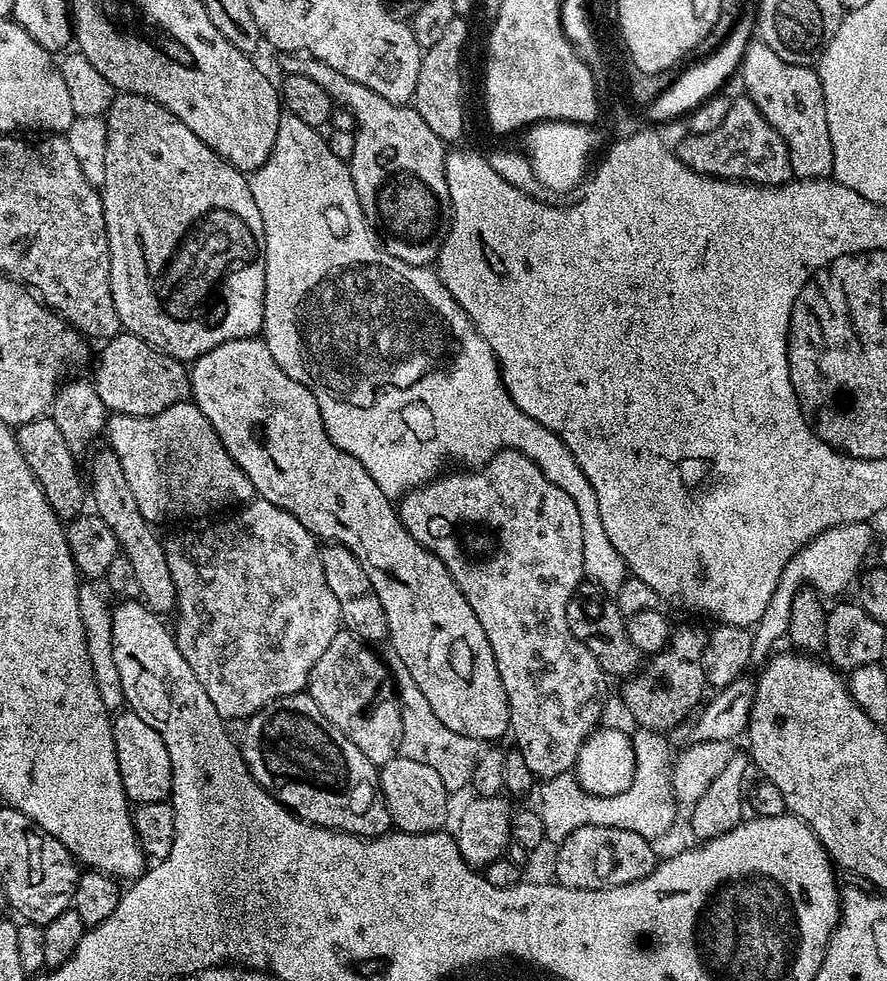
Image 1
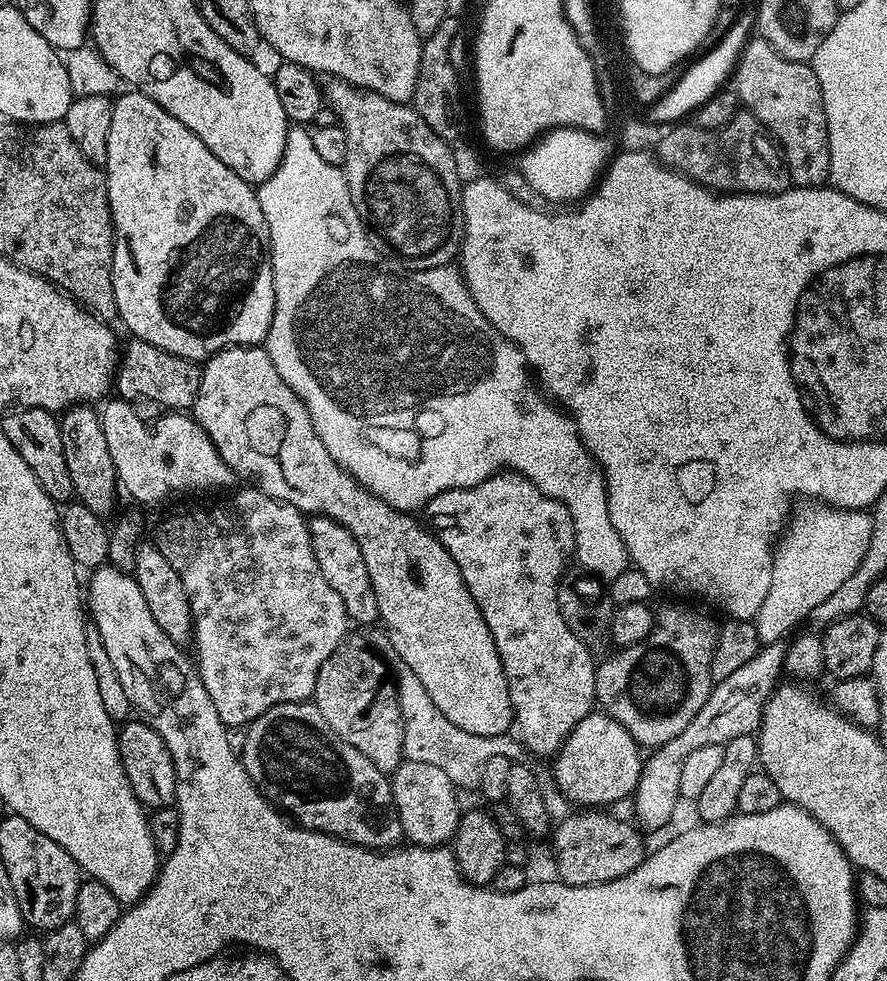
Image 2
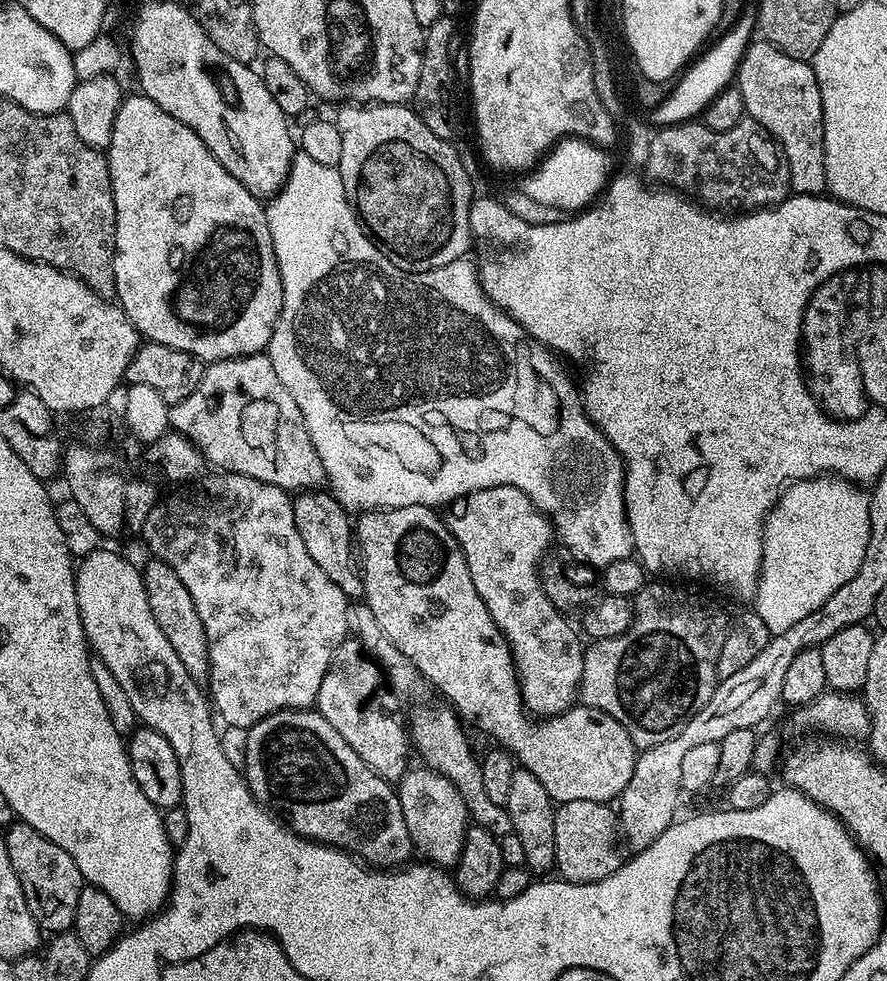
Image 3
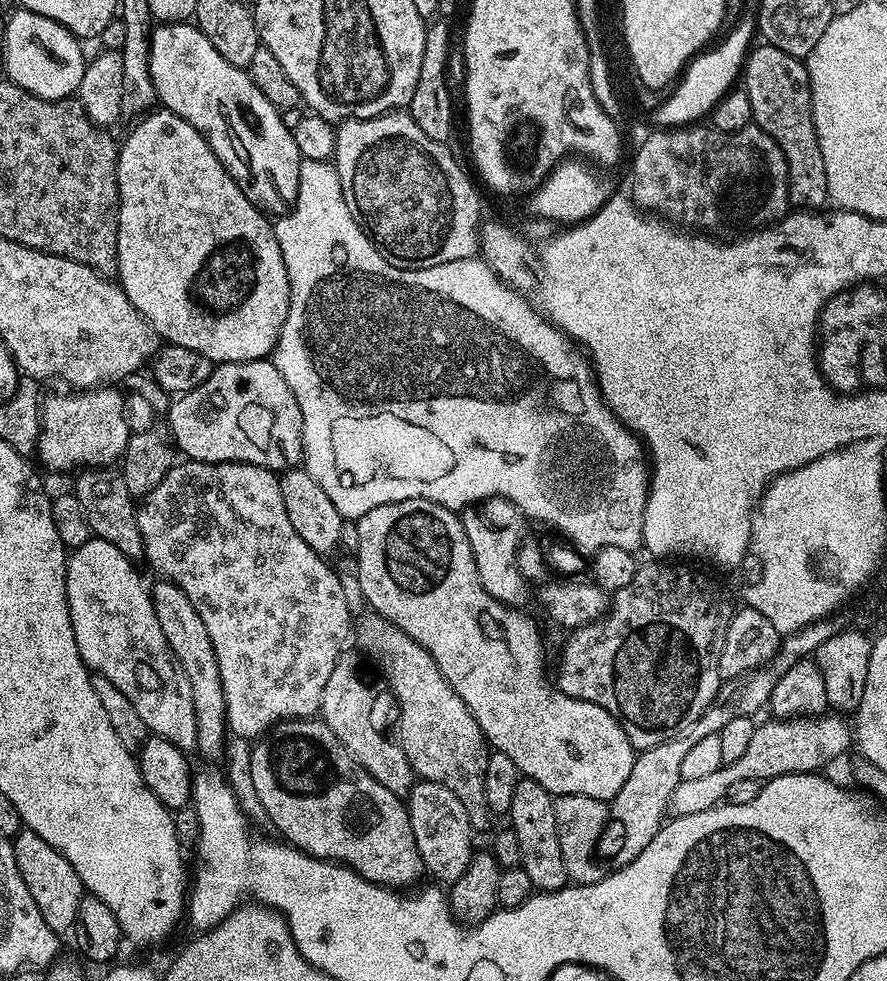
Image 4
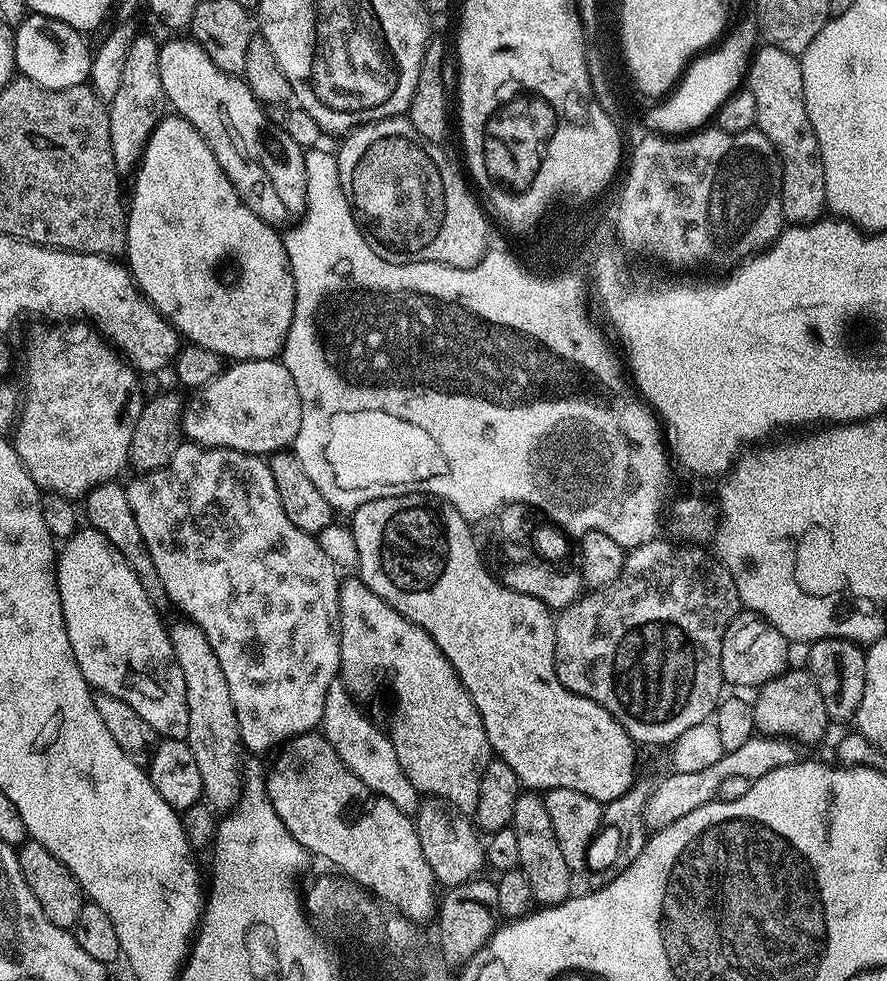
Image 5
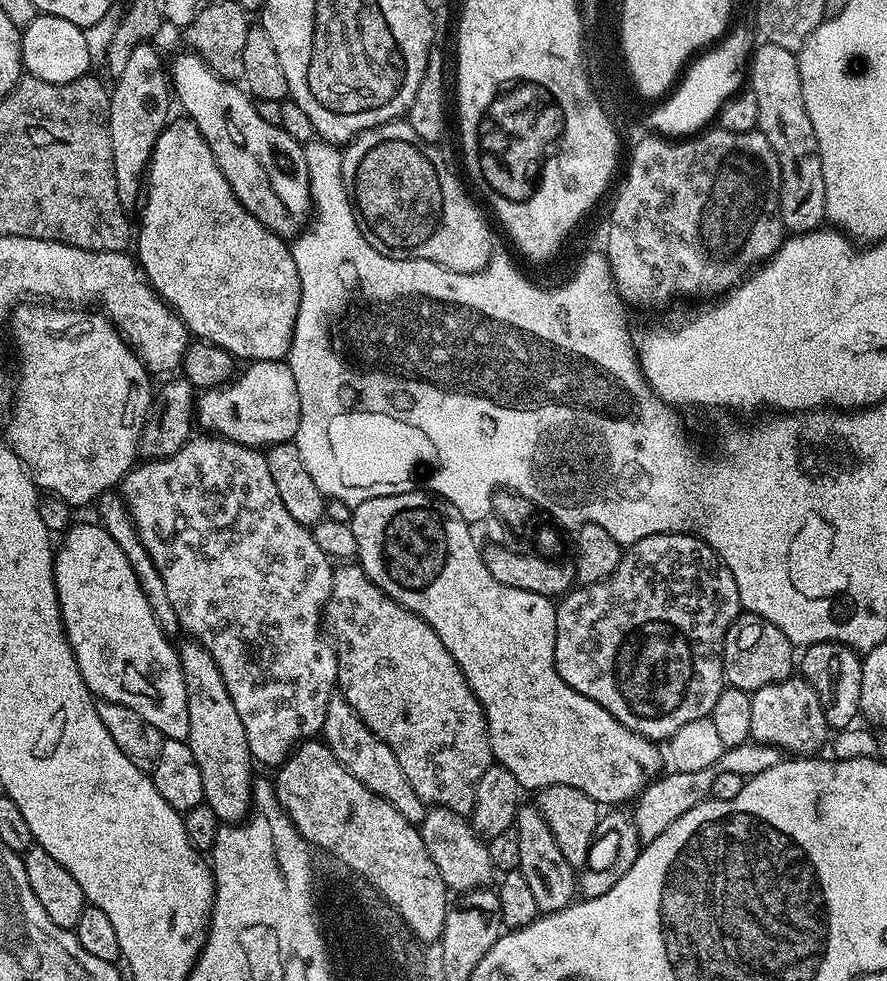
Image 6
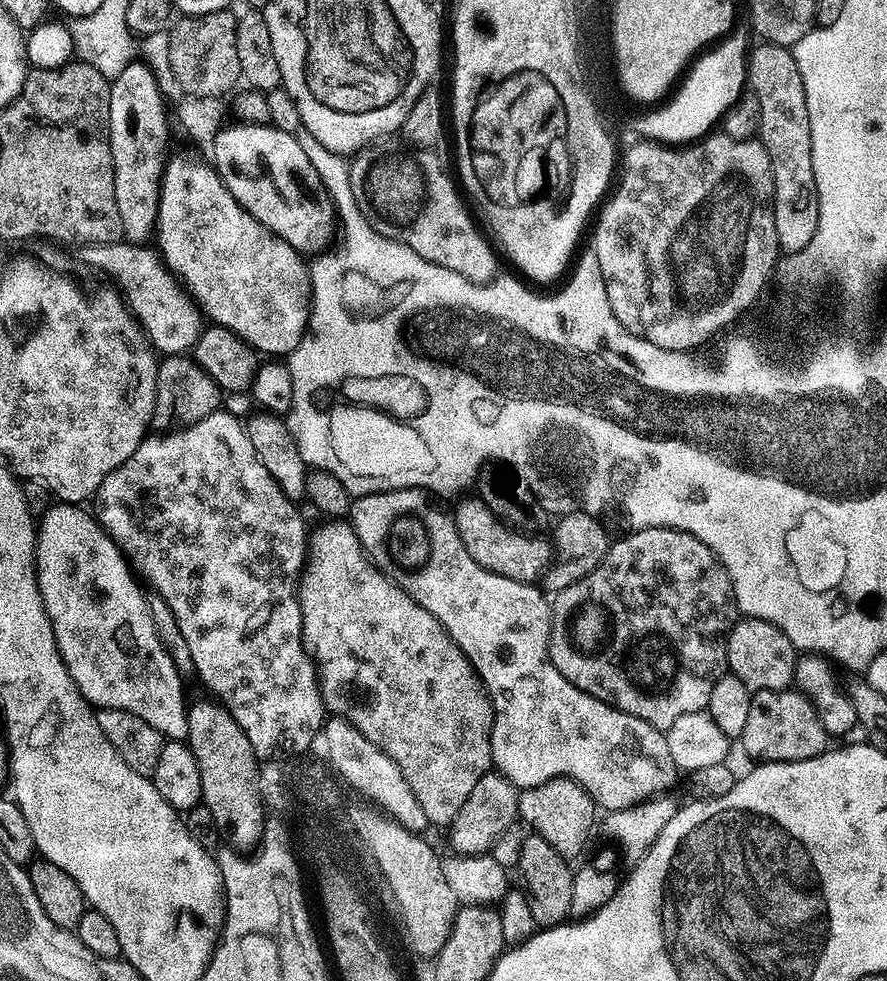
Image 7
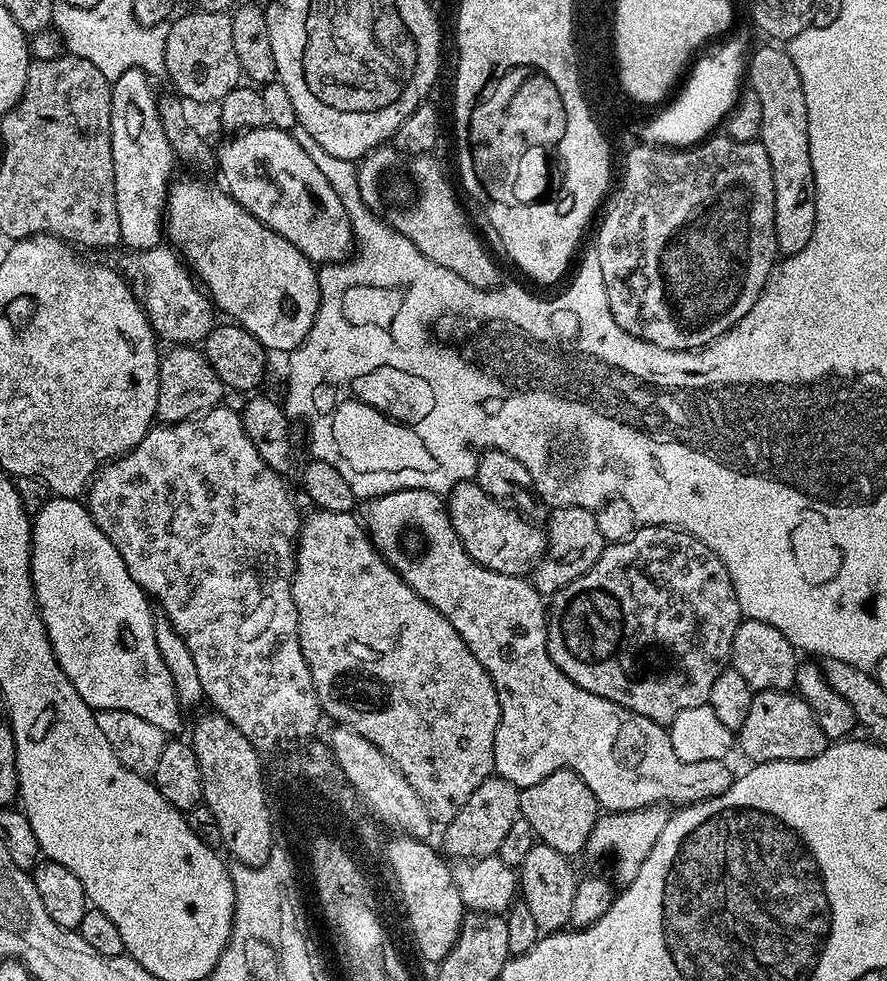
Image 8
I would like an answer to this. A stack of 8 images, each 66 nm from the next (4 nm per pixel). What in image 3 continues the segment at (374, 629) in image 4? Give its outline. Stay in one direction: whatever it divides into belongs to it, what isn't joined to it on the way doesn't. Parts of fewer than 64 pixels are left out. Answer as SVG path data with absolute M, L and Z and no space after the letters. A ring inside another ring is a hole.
M451 707L444 708L420 708L412 716L412 728L410 724L410 744L421 756L423 763L433 768L438 774L450 778L457 790L464 795L464 801L468 807L468 815L475 827L486 830L494 837L502 837L512 832L510 814L505 805L498 802L490 802L486 789L482 787L482 770L478 756L472 753L472 744L468 741L465 725Z

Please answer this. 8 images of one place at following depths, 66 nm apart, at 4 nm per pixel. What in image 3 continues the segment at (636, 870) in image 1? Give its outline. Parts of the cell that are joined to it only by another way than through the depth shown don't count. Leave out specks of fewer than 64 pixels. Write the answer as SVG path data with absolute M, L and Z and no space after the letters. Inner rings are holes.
M571 800L559 805L554 818L555 871L572 884L593 884L614 874L622 863L622 829L611 803Z

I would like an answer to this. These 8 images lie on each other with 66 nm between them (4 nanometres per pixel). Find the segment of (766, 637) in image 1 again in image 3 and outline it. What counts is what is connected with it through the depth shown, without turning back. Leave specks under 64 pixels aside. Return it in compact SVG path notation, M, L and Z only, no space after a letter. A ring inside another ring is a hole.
M821 474L812 477L810 480L797 480L789 483L787 487L781 491L776 505L768 511L768 517L764 519L764 531L762 533L762 562L760 563L760 581L756 584L756 594L754 597L754 610L758 614L758 618L762 618L762 622L766 622L766 630L772 636L782 634L784 630L790 629L790 626L797 625L802 618L810 614L811 611L818 610L822 607L836 590L849 582L858 574L858 568L863 562L863 555L866 554L868 546L868 501L869 493L863 492L863 487L857 486L853 481L847 478L841 478L835 474Z

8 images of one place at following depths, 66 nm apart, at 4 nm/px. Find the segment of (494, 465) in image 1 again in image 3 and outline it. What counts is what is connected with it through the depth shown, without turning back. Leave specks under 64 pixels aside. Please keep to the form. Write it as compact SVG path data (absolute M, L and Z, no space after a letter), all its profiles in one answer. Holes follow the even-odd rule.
M507 484L459 496L447 505L446 523L466 558L474 590L478 590L478 598L486 602L490 618L494 618L498 630L508 640L512 661L516 663L516 677L520 680L520 696L524 699L525 709L536 718L555 718L567 712L578 700L585 645L580 644L575 630L568 625L569 617L556 609L547 598L540 581L541 561L549 551L547 548L552 544L552 536L554 540L552 521L534 506L534 502L530 502L530 498L526 498L522 490Z

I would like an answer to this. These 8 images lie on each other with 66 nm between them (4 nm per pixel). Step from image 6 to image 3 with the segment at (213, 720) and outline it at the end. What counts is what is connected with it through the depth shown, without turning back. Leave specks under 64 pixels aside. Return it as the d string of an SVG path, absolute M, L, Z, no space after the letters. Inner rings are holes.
M152 558L148 565L143 565L142 575L146 586L146 602L150 602L150 611L154 613L154 622L158 622L162 634L166 634L166 642L174 646L174 654L182 658L182 666L186 666L186 674L197 682L208 678L208 639L206 628L202 626L202 618L198 618L198 609L194 606L194 598L190 598L190 590L166 566L166 562Z

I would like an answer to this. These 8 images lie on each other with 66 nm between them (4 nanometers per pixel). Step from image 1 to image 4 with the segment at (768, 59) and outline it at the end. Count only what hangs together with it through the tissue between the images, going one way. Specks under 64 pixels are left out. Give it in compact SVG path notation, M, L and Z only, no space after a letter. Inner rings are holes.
M767 42L761 43L761 48L753 47L747 54L742 69L742 87L750 94L750 110L752 124L760 128L782 150L788 167L788 203L800 210L820 210L829 203L828 187L826 186L826 162L822 162L822 146L814 126L812 117L812 91L808 77L807 63L799 56L791 56L778 50Z

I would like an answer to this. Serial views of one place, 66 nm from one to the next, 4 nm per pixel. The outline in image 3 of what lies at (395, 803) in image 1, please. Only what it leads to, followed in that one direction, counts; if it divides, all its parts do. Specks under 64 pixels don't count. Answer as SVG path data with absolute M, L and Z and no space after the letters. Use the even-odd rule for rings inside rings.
M427 766L409 767L395 785L396 797L402 806L402 818L406 818L406 830L410 830L412 847L425 861L445 870L455 869L460 860L464 836L470 827L468 807L464 795L442 774Z

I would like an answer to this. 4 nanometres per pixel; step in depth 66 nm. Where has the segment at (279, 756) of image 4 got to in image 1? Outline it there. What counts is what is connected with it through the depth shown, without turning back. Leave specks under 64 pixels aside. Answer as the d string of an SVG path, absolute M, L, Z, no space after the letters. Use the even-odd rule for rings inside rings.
M307 691L295 692L289 696L278 698L274 702L270 702L262 710L258 710L254 713L253 716L247 717L247 722L246 736L242 743L244 761L248 763L248 768L252 771L253 778L255 778L277 802L283 804L292 815L300 820L305 820L308 824L312 824L316 828L331 828L334 832L348 832L351 836L375 838L377 836L389 835L390 829L393 827L393 822L390 818L390 810L386 806L384 795L380 789L380 773L377 765L372 764L370 758L366 758L366 754L362 754L362 750L358 750L358 746L354 746L354 742L350 742L350 738L346 738L346 734L342 734L342 730L338 730L327 720L322 714L322 710L318 710L318 702L314 702L314 698L308 695Z

